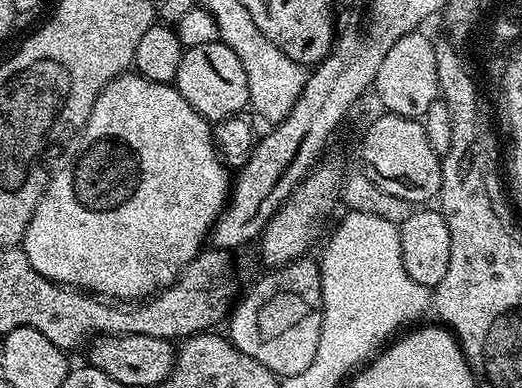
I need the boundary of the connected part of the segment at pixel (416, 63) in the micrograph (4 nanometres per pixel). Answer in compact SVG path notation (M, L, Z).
M422 31L396 39L396 44L388 51L380 71L376 71L372 89L375 94L378 92L378 101L385 112L422 119L432 103L440 97L434 41L426 38Z

